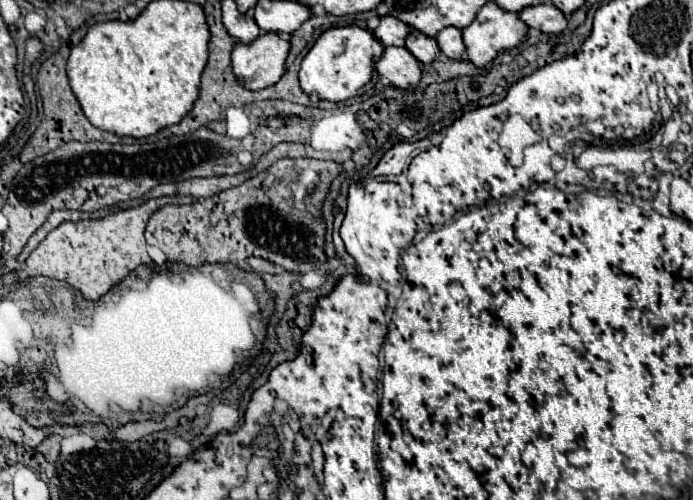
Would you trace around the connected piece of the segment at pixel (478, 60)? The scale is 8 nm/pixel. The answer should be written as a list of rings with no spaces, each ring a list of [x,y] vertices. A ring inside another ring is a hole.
[[[487,2],[479,10],[479,14],[471,22],[471,26],[463,28],[463,44],[467,48],[467,60],[471,64],[475,64],[477,68],[485,68],[489,62],[493,62],[497,58],[499,52],[519,46],[527,36],[527,30],[529,28],[519,20],[519,16],[515,12],[505,12],[495,2]]]

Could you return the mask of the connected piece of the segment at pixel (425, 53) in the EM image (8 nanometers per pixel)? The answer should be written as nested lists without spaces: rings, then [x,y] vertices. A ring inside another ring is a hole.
[[[411,32],[411,34],[407,36],[405,48],[407,48],[421,64],[433,62],[433,60],[437,58],[437,54],[439,54],[439,48],[437,48],[435,38],[427,38],[427,36],[423,36],[421,32]]]

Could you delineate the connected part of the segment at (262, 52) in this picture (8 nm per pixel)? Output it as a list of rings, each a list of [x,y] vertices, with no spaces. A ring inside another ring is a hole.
[[[271,32],[261,34],[253,44],[237,44],[231,52],[231,68],[241,86],[247,90],[263,90],[279,82],[285,74],[285,58],[289,42]]]

